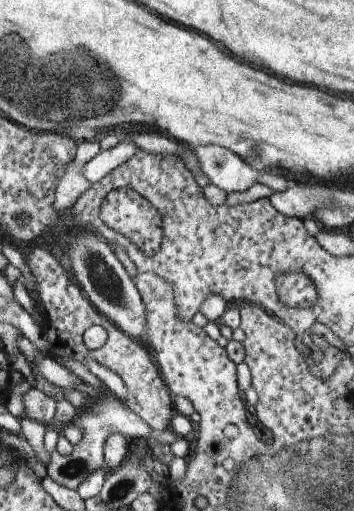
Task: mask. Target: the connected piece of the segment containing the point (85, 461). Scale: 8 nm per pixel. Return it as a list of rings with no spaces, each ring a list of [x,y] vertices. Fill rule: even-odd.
[[[87,358],[86,367],[91,374],[103,381],[108,391],[103,391],[104,397],[100,400],[90,399],[91,409],[85,408],[81,411],[80,418],[74,422],[81,427],[84,437],[77,446],[74,446],[73,454],[69,457],[55,454],[45,466],[48,475],[54,482],[76,491],[95,471],[106,467],[104,446],[109,436],[122,433],[128,438],[136,437],[149,440],[152,438],[153,432],[152,426],[125,404],[127,388],[116,373],[91,358]]]

